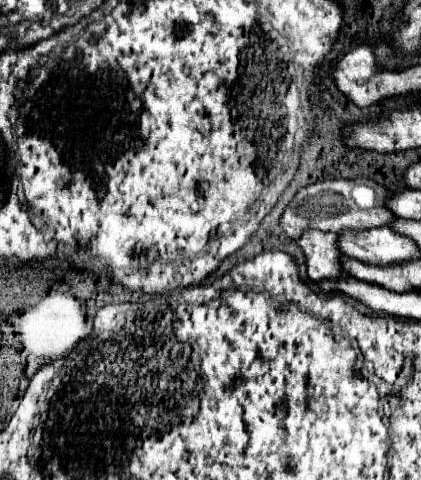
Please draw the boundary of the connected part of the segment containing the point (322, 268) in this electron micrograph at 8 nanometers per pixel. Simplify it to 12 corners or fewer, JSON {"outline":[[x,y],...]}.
{"outline":[[308,229],[296,239],[310,281],[344,275],[336,233]]}

